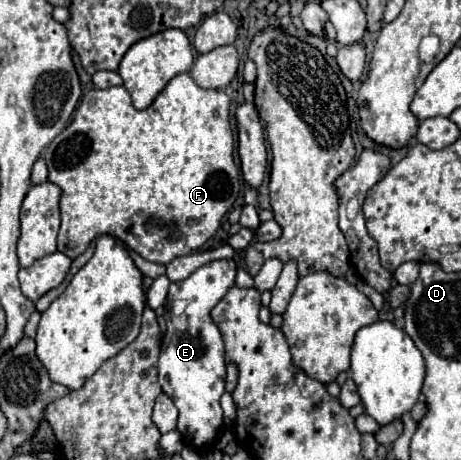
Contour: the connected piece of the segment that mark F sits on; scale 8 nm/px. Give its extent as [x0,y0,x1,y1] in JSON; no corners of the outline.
[43,73,239,265]

